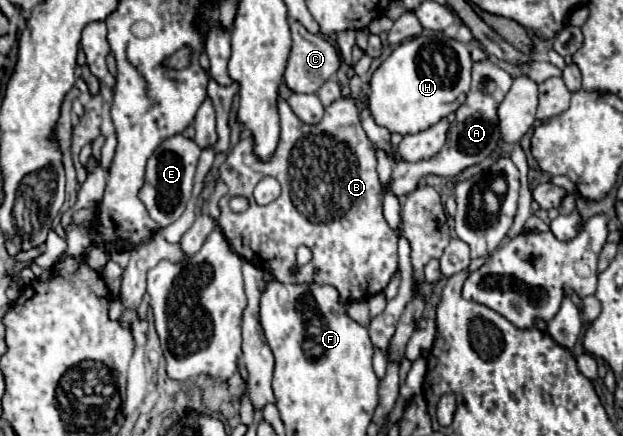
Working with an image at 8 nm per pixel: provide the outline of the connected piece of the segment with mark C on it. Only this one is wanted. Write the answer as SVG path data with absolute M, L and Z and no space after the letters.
M291 21L291 37L293 37L293 45L291 45L289 63L285 69L285 83L291 91L315 93L321 87L321 83L325 83L339 69L339 63L341 63L339 53L323 35L309 33L299 21Z

